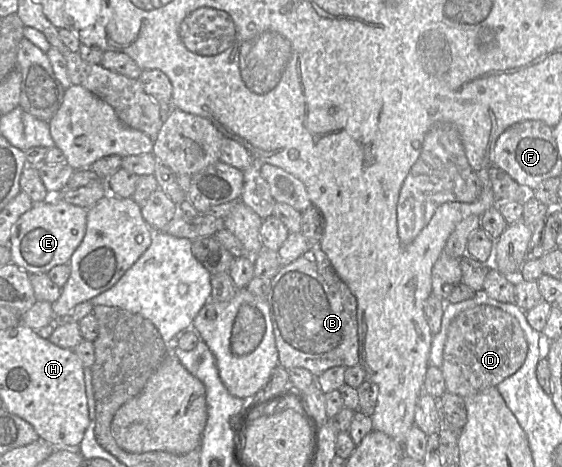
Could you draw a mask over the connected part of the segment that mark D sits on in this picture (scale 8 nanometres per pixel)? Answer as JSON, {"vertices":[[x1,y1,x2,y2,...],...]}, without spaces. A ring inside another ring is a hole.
{"vertices":[[479,305,458,314,450,323,443,350,442,373,446,392,466,397,515,374,524,364,528,342,518,320,490,305]]}

